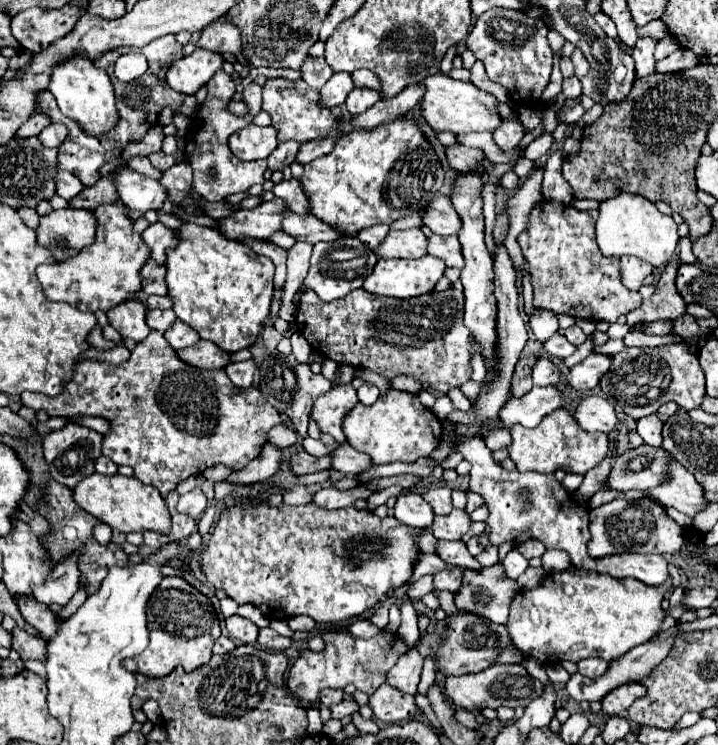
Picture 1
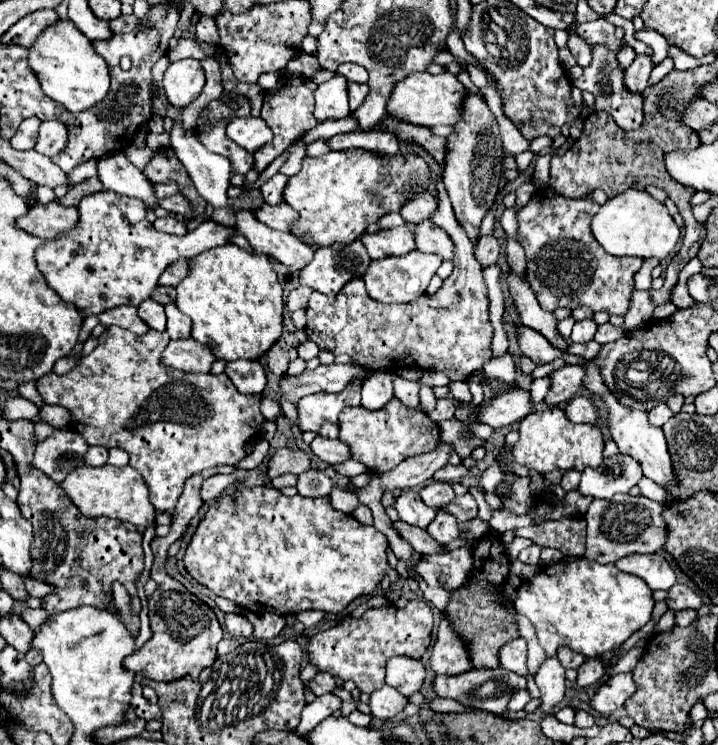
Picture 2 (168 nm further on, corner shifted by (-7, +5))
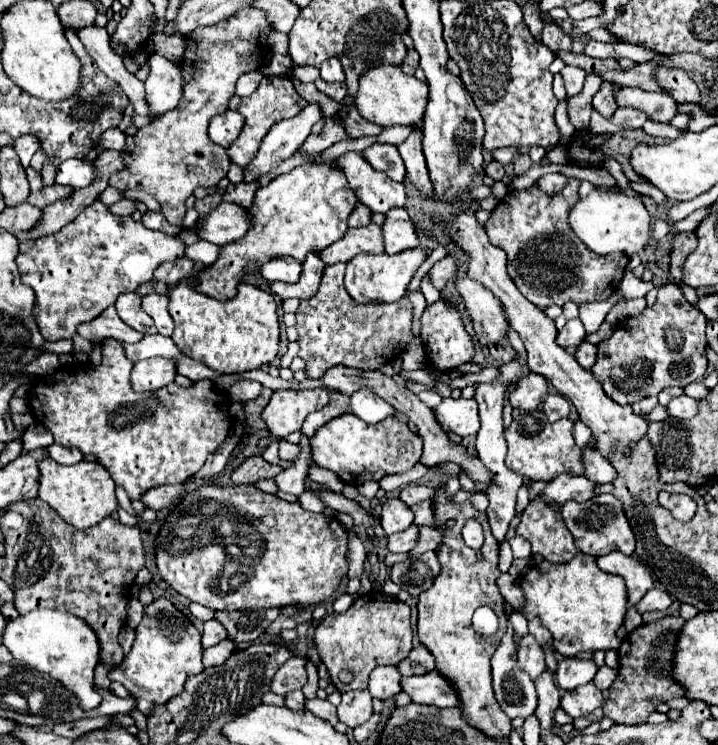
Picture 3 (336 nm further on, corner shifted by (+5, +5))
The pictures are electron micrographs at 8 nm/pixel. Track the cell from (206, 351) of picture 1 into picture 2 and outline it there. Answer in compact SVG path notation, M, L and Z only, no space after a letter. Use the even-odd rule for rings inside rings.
M186 338L186 340L172 340L164 354L160 356L160 364L166 368L182 370L182 372L208 372L212 362L216 358L212 356L210 348L204 348L204 344L196 344L196 340Z

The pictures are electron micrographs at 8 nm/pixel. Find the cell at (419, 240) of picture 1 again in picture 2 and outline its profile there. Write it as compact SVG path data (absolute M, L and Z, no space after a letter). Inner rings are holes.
M394 226L388 230L374 232L374 234L364 232L358 238L364 244L364 248L372 260L408 254L410 250L416 248L414 240L412 240L412 230L408 226Z

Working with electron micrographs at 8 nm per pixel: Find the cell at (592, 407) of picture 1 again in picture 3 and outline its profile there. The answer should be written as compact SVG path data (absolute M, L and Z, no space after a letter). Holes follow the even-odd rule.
M548 394L542 402L542 410L550 422L556 422L560 418L568 418L570 402L562 394Z

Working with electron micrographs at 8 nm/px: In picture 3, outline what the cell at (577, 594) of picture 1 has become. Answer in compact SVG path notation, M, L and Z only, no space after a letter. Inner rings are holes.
M576 554L566 564L536 564L522 576L520 586L526 598L526 606L520 612L528 620L538 618L552 632L554 648L560 654L570 658L588 650L616 650L620 646L616 630L624 624L628 590L622 576L600 572L596 558Z

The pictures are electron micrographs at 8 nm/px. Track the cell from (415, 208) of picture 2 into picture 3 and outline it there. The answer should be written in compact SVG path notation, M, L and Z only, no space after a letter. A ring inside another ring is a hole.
M346 152L336 160L336 164L344 170L348 184L356 192L358 200L372 212L386 214L388 208L404 208L404 184L394 182L384 172L374 170L358 152Z

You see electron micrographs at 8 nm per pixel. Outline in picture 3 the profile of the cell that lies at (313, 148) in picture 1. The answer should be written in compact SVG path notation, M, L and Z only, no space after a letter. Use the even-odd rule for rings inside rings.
M376 142L376 144L368 146L366 150L362 150L360 154L372 164L372 168L386 172L392 180L396 180L396 182L404 180L404 164L402 164L402 158L400 158L396 146Z

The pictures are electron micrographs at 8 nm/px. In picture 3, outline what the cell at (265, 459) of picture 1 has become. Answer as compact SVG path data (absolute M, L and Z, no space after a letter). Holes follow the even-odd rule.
M164 484L164 486L150 488L142 496L142 502L152 510L162 510L174 504L174 500L182 496L182 492L184 492L184 484Z

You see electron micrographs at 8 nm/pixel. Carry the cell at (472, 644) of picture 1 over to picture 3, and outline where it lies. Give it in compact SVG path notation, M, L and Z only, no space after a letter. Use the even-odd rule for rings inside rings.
M418 646L410 652L410 656L406 660L402 660L398 664L400 668L400 674L402 676L416 676L416 674L428 674L436 668L436 660L434 656L424 648L424 646Z

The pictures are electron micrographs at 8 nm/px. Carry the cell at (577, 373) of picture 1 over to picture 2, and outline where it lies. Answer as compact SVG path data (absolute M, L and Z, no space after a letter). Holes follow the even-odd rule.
M564 366L556 372L550 374L550 390L544 396L544 402L548 406L560 406L564 402L568 402L576 390L582 386L582 378L584 378L584 368L580 366Z

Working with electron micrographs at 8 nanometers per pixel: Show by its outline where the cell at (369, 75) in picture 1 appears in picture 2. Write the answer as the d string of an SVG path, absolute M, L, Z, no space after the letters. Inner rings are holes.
M340 64L336 74L344 76L348 82L368 82L368 72L364 72L358 64Z

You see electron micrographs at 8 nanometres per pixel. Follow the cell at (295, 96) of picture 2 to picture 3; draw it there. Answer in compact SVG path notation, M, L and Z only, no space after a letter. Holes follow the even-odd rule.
M266 76L258 90L246 98L242 98L242 104L238 106L238 110L246 116L246 126L242 130L242 134L238 136L236 142L232 142L232 146L228 148L228 156L234 164L238 164L240 168L246 168L246 164L250 164L252 156L256 156L256 148L260 148L260 140L266 136L266 132L280 120L284 118L292 118L296 116L308 102L304 98L298 96L296 88L292 88L292 82L286 76Z

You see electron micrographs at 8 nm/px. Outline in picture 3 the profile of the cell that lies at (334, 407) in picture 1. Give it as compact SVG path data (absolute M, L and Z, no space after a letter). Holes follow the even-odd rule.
M324 388L276 390L270 398L270 404L264 408L262 418L274 436L286 438L302 428L302 422L310 412L324 406L328 406L328 390Z

